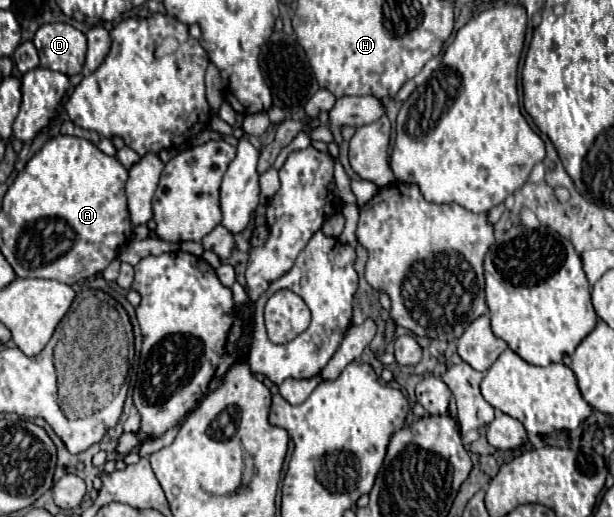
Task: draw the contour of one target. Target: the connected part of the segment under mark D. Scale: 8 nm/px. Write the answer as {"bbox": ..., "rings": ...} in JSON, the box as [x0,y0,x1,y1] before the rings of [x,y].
{"bbox":[33,23,85,75],"rings":[[[51,23],[43,25],[33,39],[39,57],[41,67],[65,73],[65,75],[77,75],[83,71],[85,61],[85,35],[67,25],[67,23]]]}

